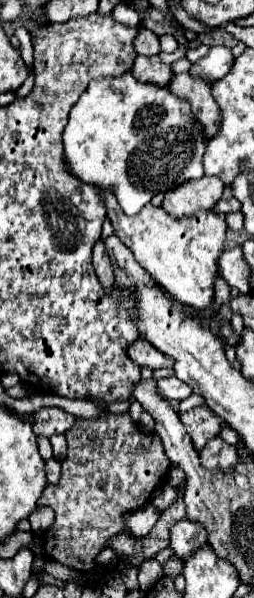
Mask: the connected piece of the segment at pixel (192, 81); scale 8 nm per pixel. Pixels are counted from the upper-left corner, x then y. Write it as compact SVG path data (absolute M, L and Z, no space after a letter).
M190 72L174 74L168 88L172 94L178 94L190 102L194 116L206 130L206 136L212 138L214 130L218 130L218 104L212 98L212 88L202 78L194 78Z

